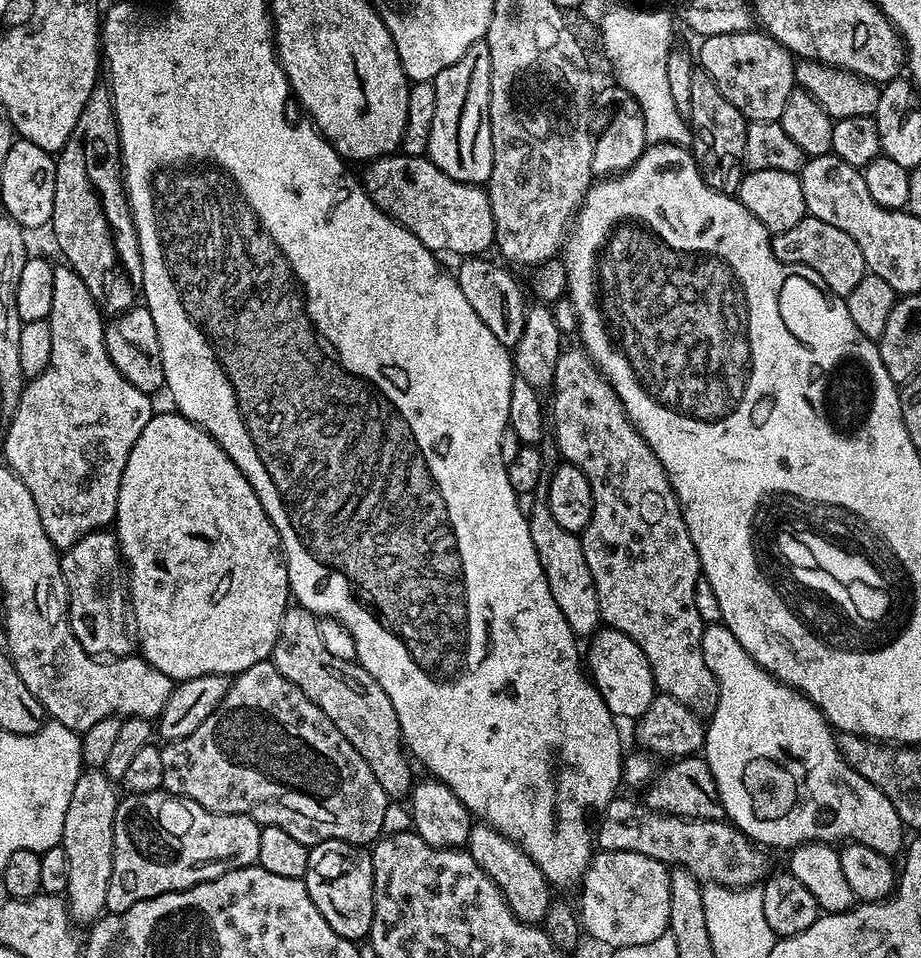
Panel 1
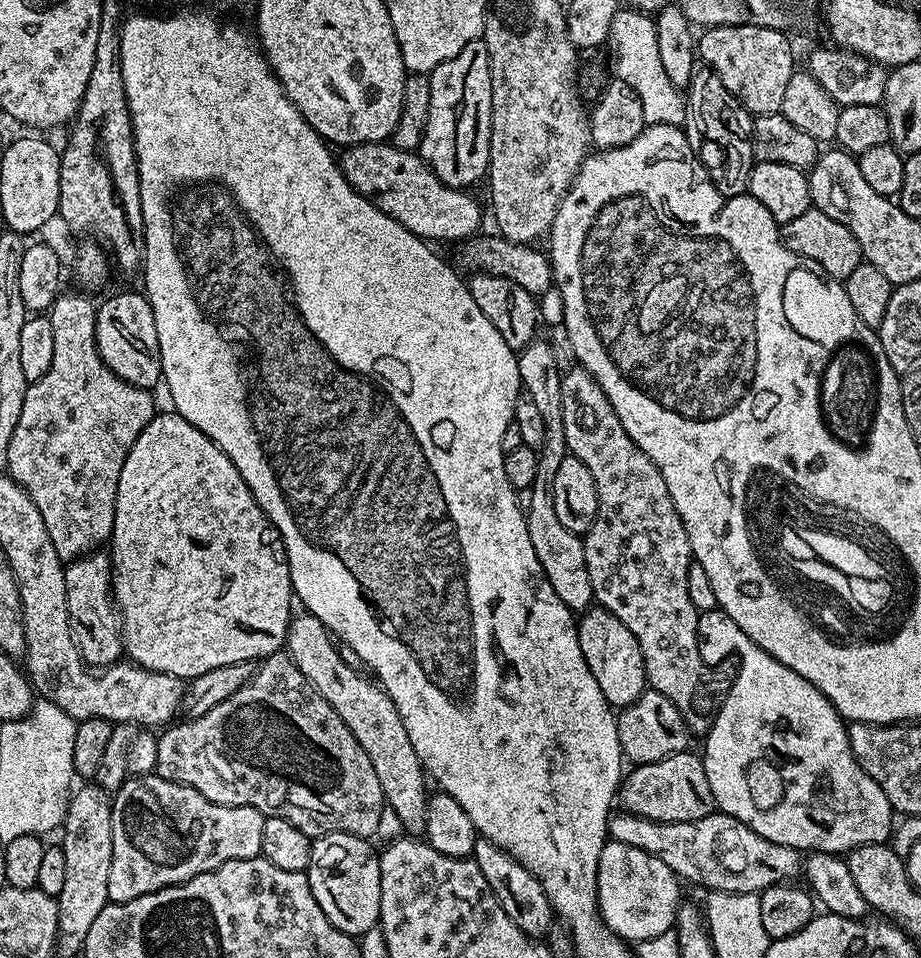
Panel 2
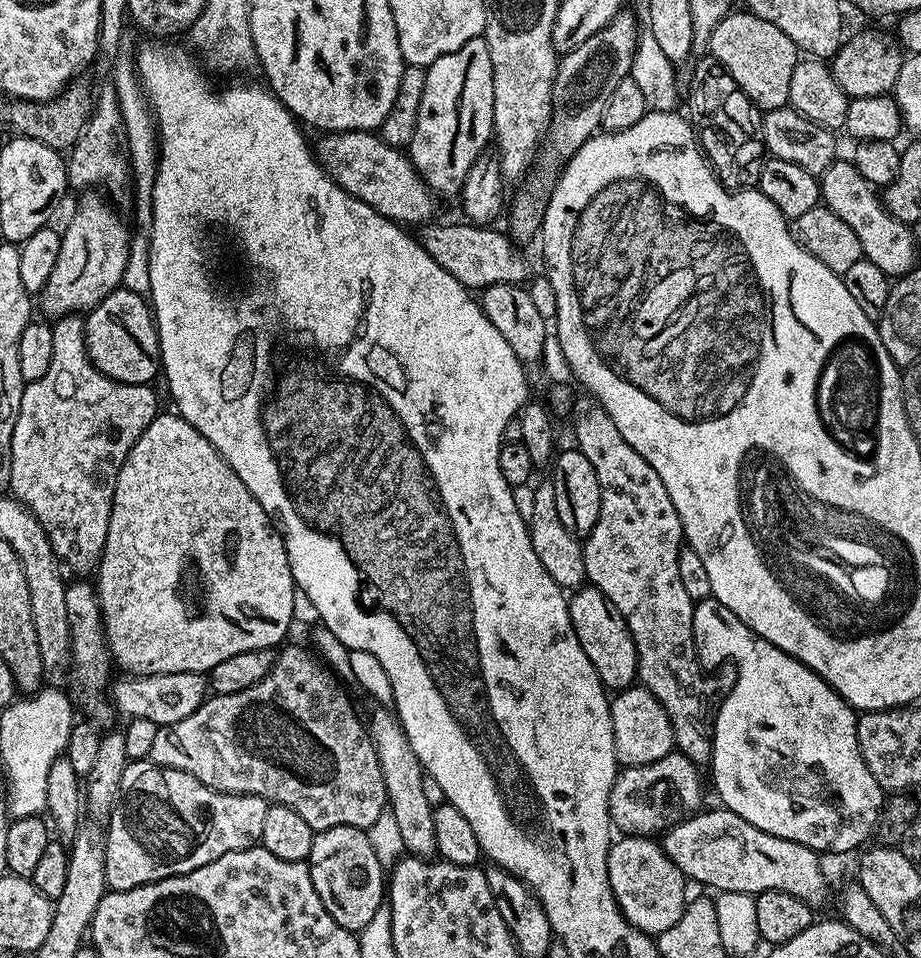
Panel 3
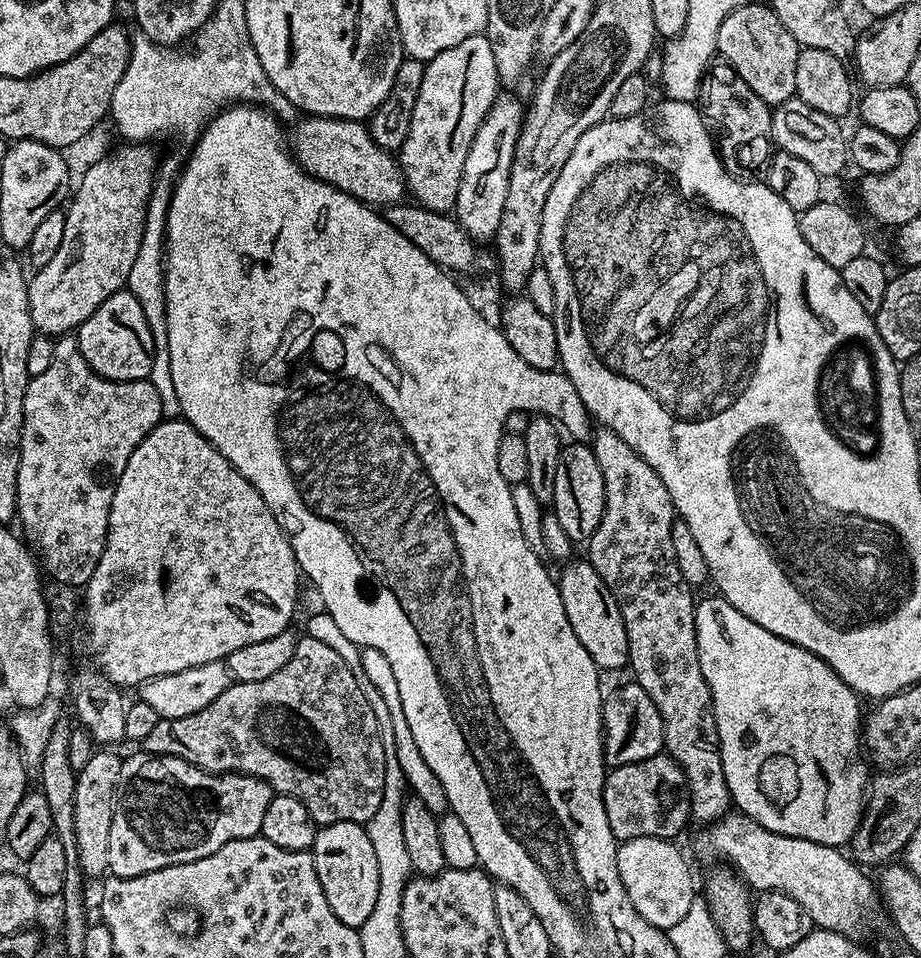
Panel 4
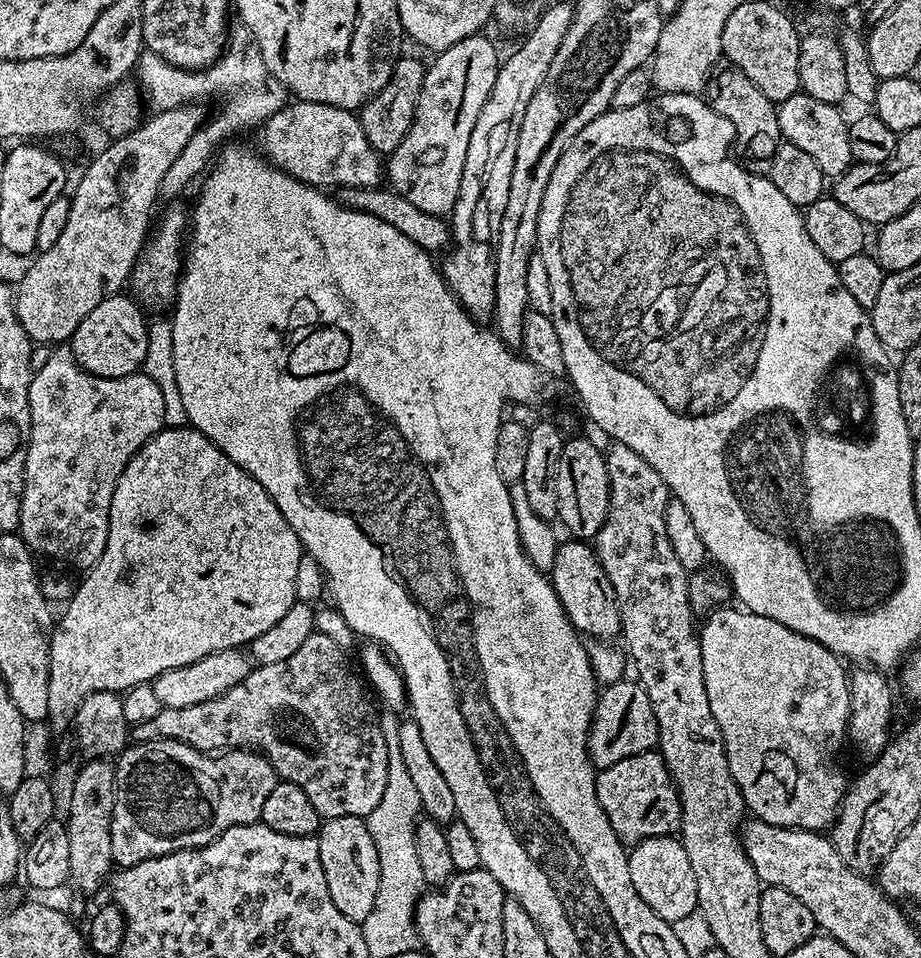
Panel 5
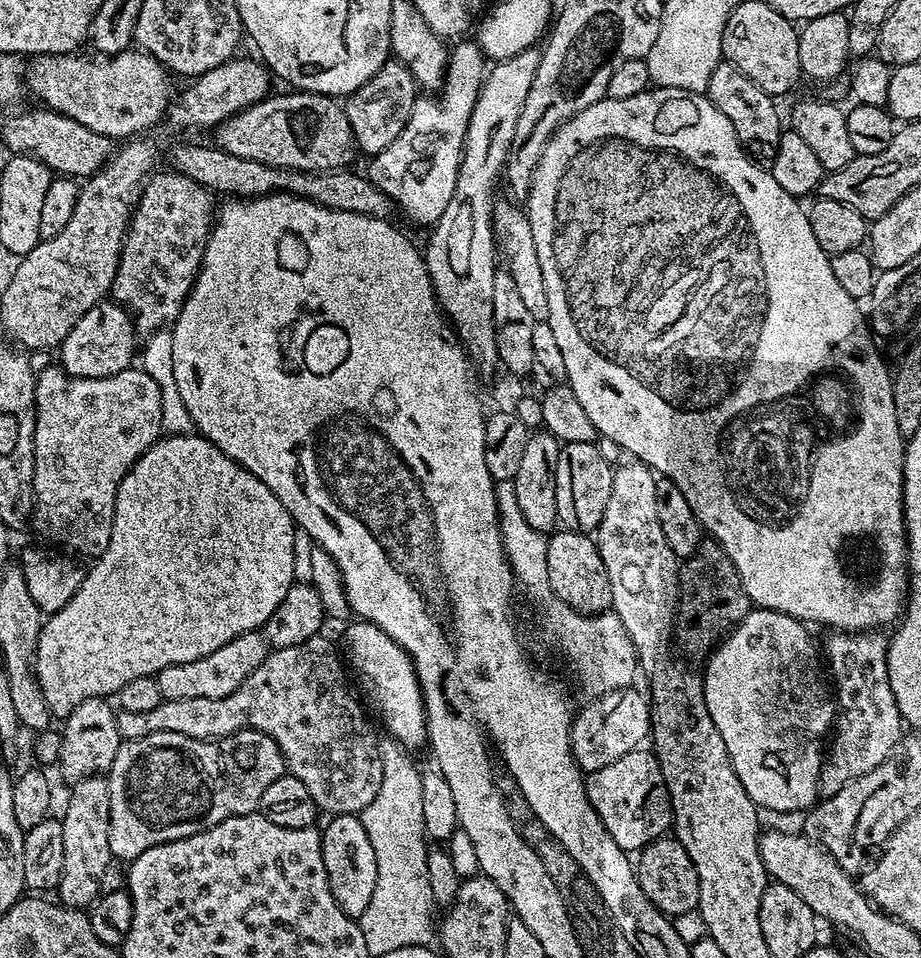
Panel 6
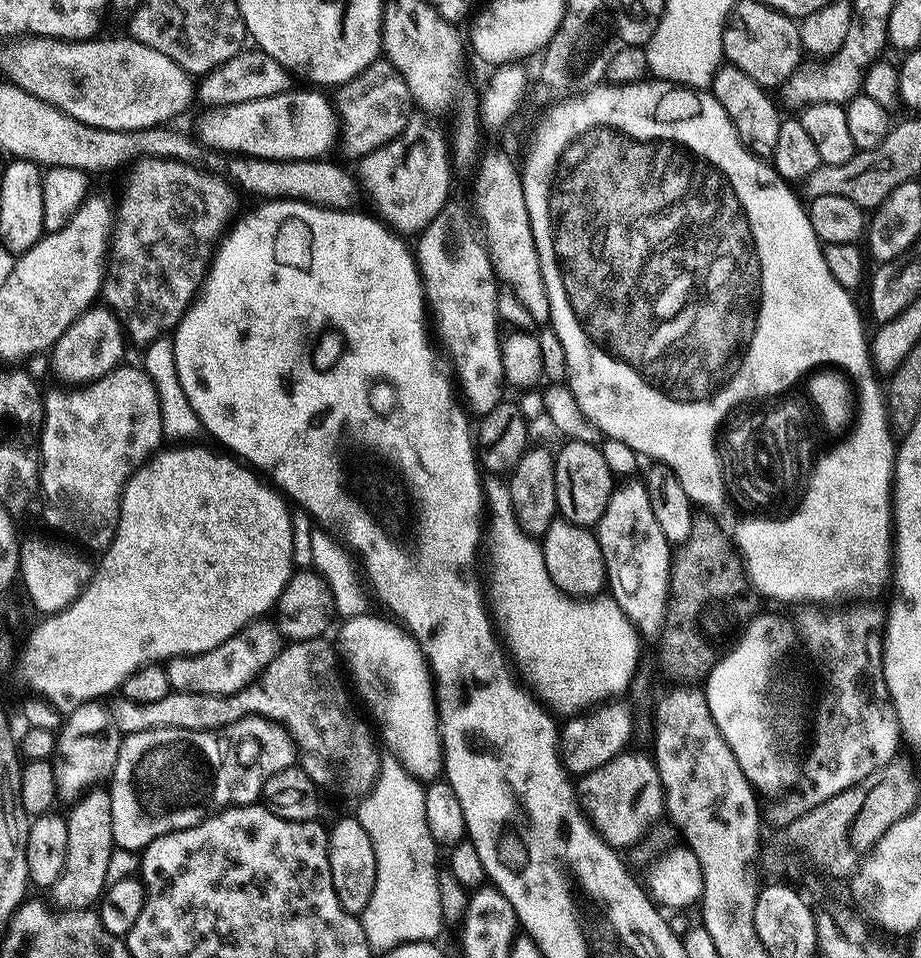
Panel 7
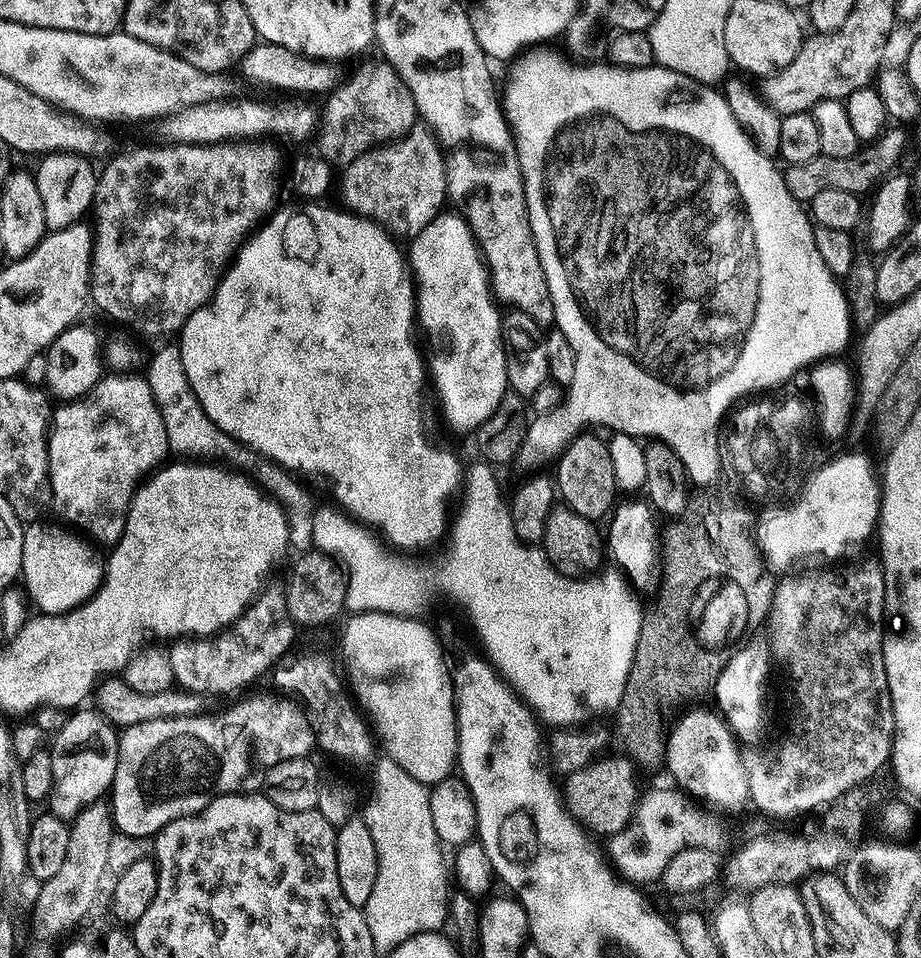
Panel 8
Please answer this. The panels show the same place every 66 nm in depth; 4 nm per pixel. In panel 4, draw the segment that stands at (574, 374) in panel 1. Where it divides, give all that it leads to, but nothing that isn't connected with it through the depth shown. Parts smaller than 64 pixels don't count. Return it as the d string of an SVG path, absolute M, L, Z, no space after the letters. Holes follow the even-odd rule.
M597 427L590 447L594 458L598 458L598 466L602 466L606 506L598 530L594 530L591 540L587 541L586 558L592 563L594 570L602 574L602 582L610 586L622 610L622 622L626 626L628 639L628 668L636 675L633 676L634 683L642 686L646 694L650 694L650 702L654 702L654 706L658 706L658 714L662 714L664 747L667 755L671 756L674 762L678 762L678 766L684 771L692 803L691 819L695 823L697 820L700 826L714 824L729 815L733 802L726 786L726 774L722 770L720 739L712 713L712 695L702 674L702 666L698 662L694 626L696 604L694 599L692 600L693 593L688 584L682 574L678 574L678 562L674 562L672 499L666 486L662 486L660 475L633 448L626 446L626 442L622 442L622 438L614 434L614 430Z

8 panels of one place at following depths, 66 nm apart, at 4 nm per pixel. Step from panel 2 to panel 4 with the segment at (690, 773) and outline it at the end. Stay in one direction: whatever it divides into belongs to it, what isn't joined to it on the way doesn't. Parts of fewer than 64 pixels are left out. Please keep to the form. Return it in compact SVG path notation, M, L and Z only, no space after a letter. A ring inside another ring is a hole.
M667 754L611 769L604 778L604 805L610 830L620 842L634 838L675 841L676 835L690 824L692 814L684 771Z

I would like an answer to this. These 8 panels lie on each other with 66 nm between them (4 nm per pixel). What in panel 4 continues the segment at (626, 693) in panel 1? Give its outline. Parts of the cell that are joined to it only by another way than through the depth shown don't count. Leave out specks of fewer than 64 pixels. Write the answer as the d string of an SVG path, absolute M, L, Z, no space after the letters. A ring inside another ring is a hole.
M587 558L573 559L565 563L558 572L558 587L562 598L562 607L566 609L566 619L577 636L578 642L586 646L586 654L594 658L597 668L605 673L616 672L628 668L628 639L626 626L622 622L622 610L606 582L602 582L602 574L594 570Z

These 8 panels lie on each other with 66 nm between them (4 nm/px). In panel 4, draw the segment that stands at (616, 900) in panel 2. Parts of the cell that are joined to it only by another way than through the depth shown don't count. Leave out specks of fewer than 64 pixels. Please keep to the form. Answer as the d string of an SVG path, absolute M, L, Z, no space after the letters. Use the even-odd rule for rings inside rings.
M634 838L623 841L616 849L618 874L634 910L638 910L646 922L661 930L682 922L686 910L690 910L698 898L698 884L692 881L692 868L676 846L673 841L662 838Z

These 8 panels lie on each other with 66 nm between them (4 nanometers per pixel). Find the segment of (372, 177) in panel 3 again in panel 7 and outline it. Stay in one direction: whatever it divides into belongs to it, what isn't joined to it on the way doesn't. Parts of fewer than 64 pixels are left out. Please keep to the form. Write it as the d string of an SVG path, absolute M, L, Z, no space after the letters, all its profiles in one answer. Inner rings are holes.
M293 90L291 92L283 92L282 94L274 94L270 98L254 98L250 102L238 102L237 104L227 104L221 108L208 108L205 116L201 118L200 125L197 126L196 132L200 135L199 143L205 144L208 148L213 148L216 152L241 152L240 156L244 158L255 158L258 160L318 160L329 155L328 150L333 149L334 143L338 138L338 121L336 119L336 110L331 99L328 100L320 92L299 92Z

